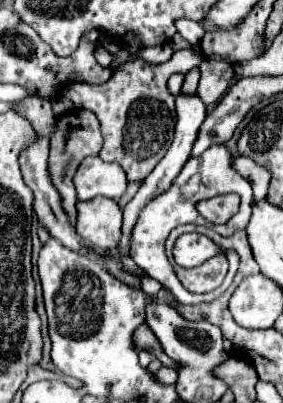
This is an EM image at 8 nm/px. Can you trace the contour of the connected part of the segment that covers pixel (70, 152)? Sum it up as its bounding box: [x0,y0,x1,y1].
[48,110,102,224]

